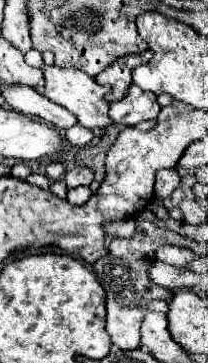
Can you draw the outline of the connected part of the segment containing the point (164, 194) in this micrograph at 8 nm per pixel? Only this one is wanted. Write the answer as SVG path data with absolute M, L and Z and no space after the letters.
M161 169L157 173L157 183L155 183L154 193L157 197L156 204L149 204L149 208L155 212L157 205L170 197L174 190L179 187L181 177L175 169Z

